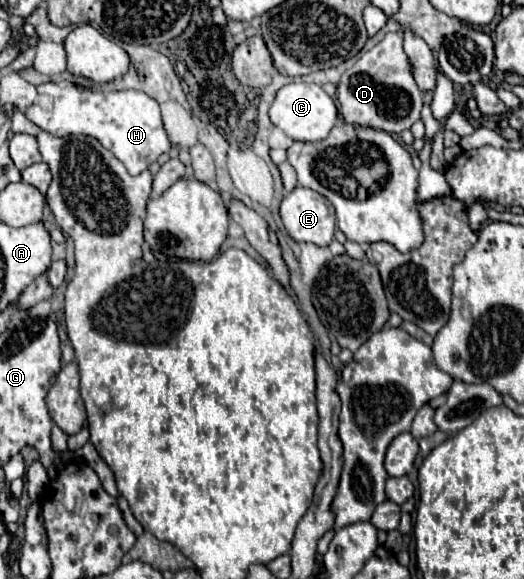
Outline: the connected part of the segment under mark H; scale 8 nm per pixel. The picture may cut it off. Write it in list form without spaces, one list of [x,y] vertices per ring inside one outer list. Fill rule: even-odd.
[[[41,84],[37,88],[41,94],[51,96],[55,102],[51,108],[43,110],[33,104],[25,110],[25,116],[35,122],[41,130],[67,136],[67,134],[89,134],[97,138],[107,150],[111,150],[127,168],[131,176],[147,170],[163,152],[171,150],[169,136],[165,134],[161,112],[157,100],[141,90],[115,90],[109,94],[95,94],[91,90],[63,90],[57,84]]]

